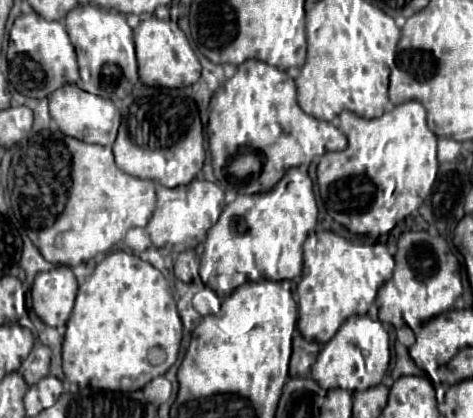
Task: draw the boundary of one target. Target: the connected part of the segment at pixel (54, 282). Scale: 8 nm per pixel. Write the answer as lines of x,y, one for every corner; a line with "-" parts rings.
68,266
40,272
32,284
32,308
48,326
64,326
76,298
76,278

